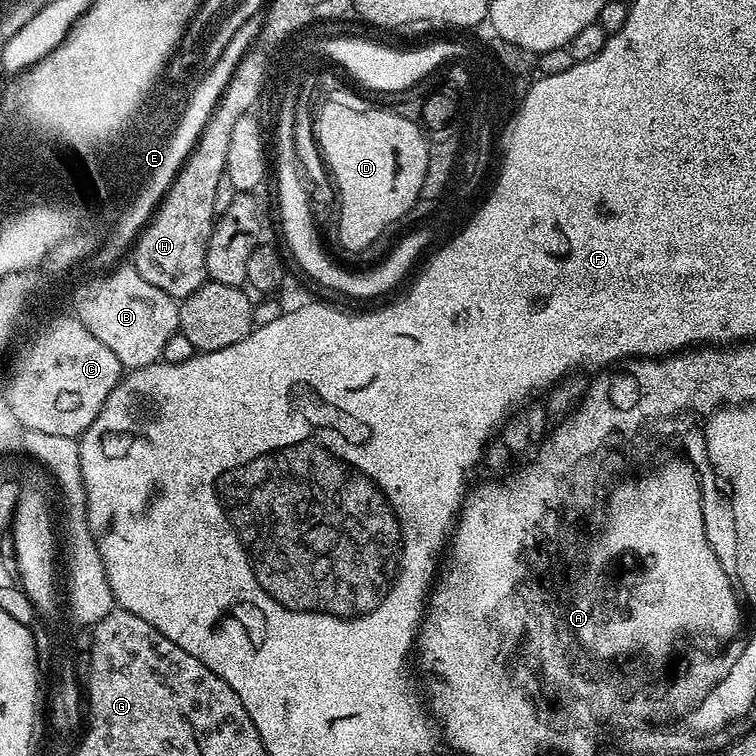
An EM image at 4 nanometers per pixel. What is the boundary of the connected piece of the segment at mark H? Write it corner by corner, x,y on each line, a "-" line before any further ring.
256,78
247,82
249,84
240,89
236,86
228,88
130,252
130,264
138,274
177,302
197,292
208,280
206,250
218,216
214,212
217,181
226,171
226,154
230,154
230,134
234,131
234,124
251,109
248,107
252,104
252,92
258,91
261,83

